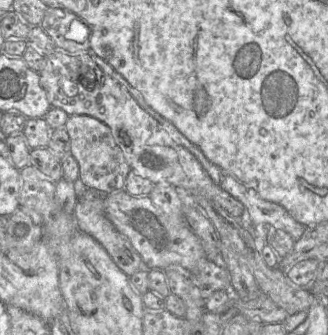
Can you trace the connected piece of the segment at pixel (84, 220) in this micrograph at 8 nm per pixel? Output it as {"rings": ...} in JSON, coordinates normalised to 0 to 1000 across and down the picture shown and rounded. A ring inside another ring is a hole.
{"rings":[[[290,564],[250,567],[229,618],[229,651],[244,690],[302,722],[351,788],[396,827],[439,800],[436,779],[393,713],[326,651],[317,612],[323,582]]]}

